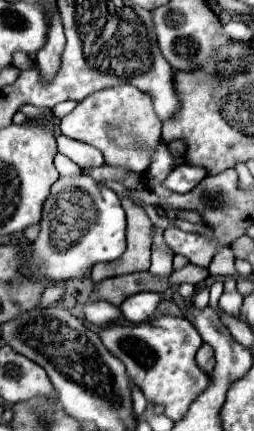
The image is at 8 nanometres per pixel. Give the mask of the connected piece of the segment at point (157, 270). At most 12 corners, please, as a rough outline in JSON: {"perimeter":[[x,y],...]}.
{"perimeter":[[153,252],[149,270],[153,276],[167,280],[173,272],[171,256]]}

